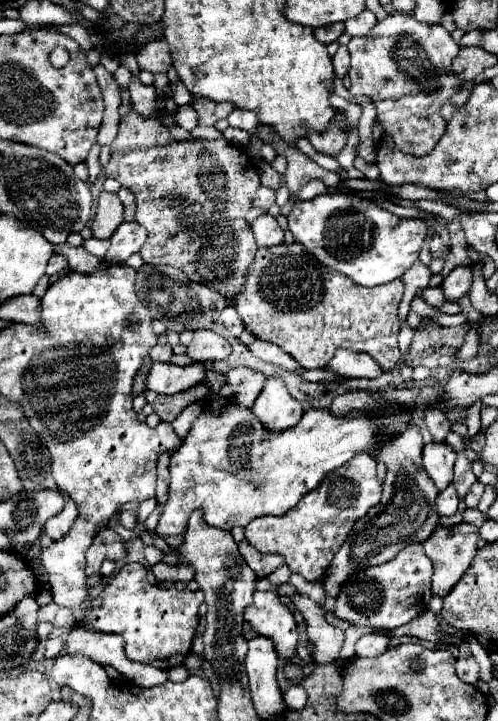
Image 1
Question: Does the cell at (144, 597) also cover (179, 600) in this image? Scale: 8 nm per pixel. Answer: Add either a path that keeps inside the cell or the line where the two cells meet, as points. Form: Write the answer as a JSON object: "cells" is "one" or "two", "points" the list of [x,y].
{"cells":"one","points":[[160,596]]}

